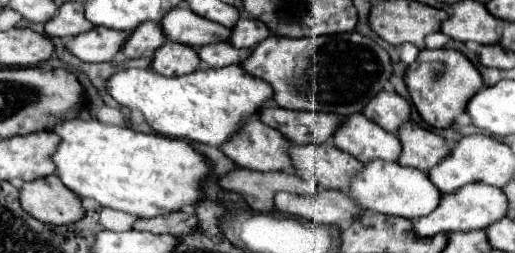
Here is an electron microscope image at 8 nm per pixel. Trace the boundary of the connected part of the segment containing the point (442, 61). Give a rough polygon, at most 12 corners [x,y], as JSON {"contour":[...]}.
{"contour":[[424,49],[406,71],[422,119],[446,129],[484,87],[456,49]]}

